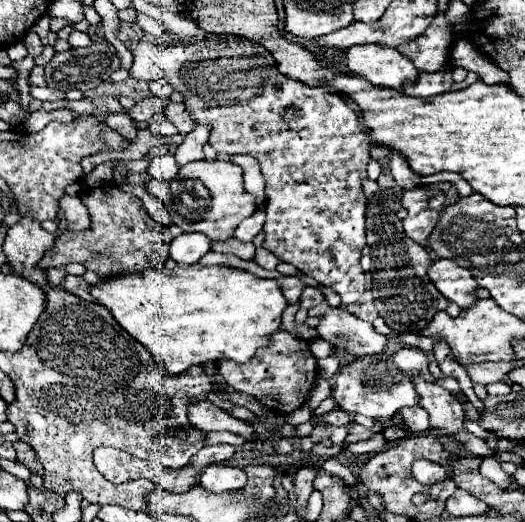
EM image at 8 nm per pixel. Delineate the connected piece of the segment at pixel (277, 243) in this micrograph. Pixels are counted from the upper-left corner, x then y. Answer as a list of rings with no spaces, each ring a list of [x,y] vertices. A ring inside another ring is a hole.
[[[208,33],[204,39],[200,39],[196,43],[190,43],[190,45],[168,45],[168,47],[164,47],[164,45],[154,45],[154,43],[148,43],[148,41],[138,41],[138,43],[128,41],[128,45],[130,45],[130,53],[134,57],[130,75],[140,79],[140,81],[166,79],[176,91],[180,91],[184,95],[184,105],[186,105],[186,111],[190,113],[190,117],[196,123],[204,123],[204,125],[212,127],[210,145],[218,153],[228,153],[228,155],[244,153],[244,155],[252,155],[254,159],[260,161],[260,167],[262,167],[262,173],[264,173],[264,179],[266,179],[266,205],[264,205],[266,223],[262,227],[262,231],[264,231],[262,247],[272,251],[280,261],[286,261],[286,263],[294,265],[304,275],[314,277],[320,285],[332,287],[342,297],[342,303],[358,301],[360,295],[364,293],[364,283],[366,283],[364,271],[360,267],[360,257],[362,257],[360,251],[366,245],[366,197],[364,197],[364,191],[362,191],[362,181],[366,179],[366,165],[370,161],[370,139],[360,129],[358,115],[354,111],[350,111],[350,107],[344,103],[344,99],[340,95],[328,93],[326,89],[308,87],[302,81],[296,81],[296,79],[290,79],[290,77],[282,75],[276,69],[274,57],[262,45],[258,45],[254,41],[248,41],[248,39],[242,39],[242,37],[224,37],[224,35],[210,35]]]

